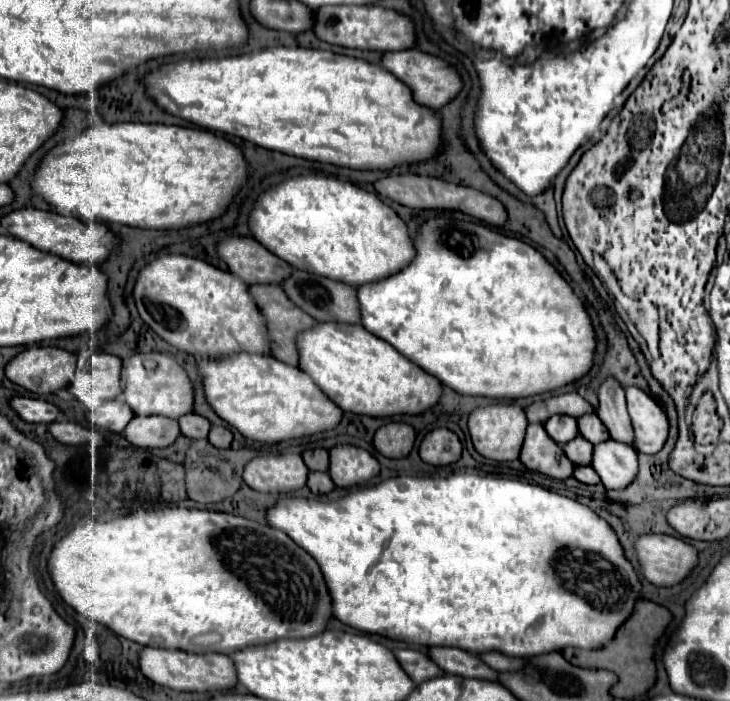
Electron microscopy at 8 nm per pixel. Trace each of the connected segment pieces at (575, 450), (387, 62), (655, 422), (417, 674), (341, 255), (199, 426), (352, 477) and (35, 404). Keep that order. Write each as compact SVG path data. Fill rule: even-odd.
M577 436L569 444L565 444L563 450L575 466L589 466L593 462L593 446L581 436Z
M401 50L401 52L387 52L381 60L381 66L389 72L393 72L399 80L403 80L411 90L413 90L413 98L417 104L425 104L431 108L443 108L445 104L449 104L463 88L463 80L457 74L457 70L449 64L445 64L445 60L421 52L421 50Z
M625 388L627 408L635 428L635 448L643 454L657 454L669 436L669 420L665 412L639 388Z
M393 650L393 652L403 670L413 678L415 684L423 684L425 680L445 676L445 672L427 654L419 650Z
M327 176L291 178L261 194L249 220L253 236L281 260L349 286L401 272L413 260L407 224L377 194Z
M185 414L179 418L179 426L183 436L199 440L199 438L207 438L209 430L211 430L211 422L199 414Z
M337 446L329 454L331 454L329 476L333 484L339 488L365 484L379 474L379 462L361 448Z
M13 398L11 406L17 410L17 414L23 420L39 422L39 424L53 424L61 414L61 410L55 404L33 398Z

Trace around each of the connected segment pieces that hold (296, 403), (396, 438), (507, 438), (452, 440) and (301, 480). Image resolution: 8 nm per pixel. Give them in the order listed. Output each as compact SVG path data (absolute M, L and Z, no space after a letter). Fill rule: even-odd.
M237 354L231 360L199 360L203 388L215 412L245 438L255 442L285 442L339 426L343 410L329 400L303 370L275 358Z
M405 422L385 424L375 432L373 444L379 454L391 460L405 458L415 444L415 430Z
M517 404L509 406L487 406L487 408L477 408L469 416L469 434L473 440L475 450L495 462L511 462L519 458L523 440L525 440L525 428L529 426L525 412Z
M437 428L423 438L419 456L423 462L433 466L449 466L461 458L461 442L451 430Z
M299 454L257 456L243 472L243 480L249 488L267 494L287 494L305 486L307 466Z

